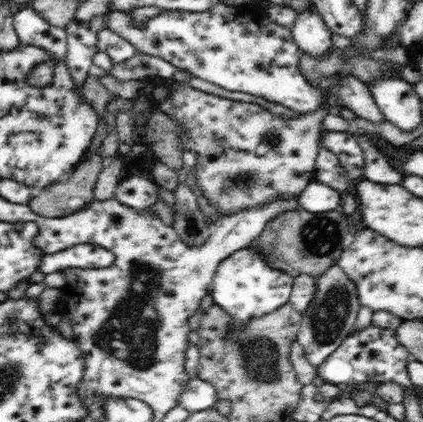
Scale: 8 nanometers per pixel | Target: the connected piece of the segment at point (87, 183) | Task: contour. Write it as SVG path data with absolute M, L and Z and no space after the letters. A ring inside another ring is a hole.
M98 154L82 160L65 179L42 187L29 200L30 208L44 217L63 217L84 208L95 198L93 190L105 160Z

